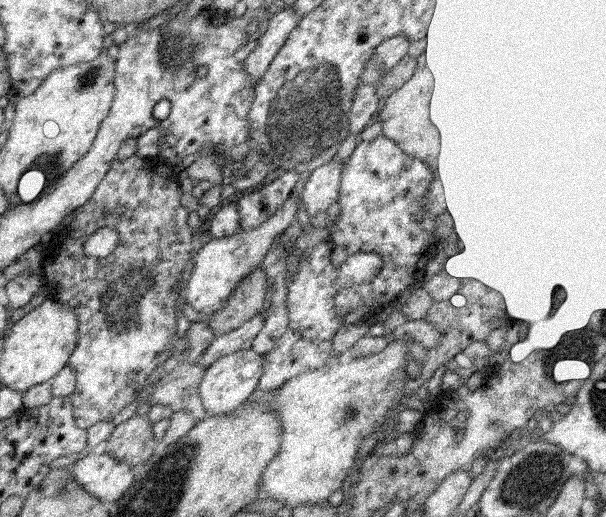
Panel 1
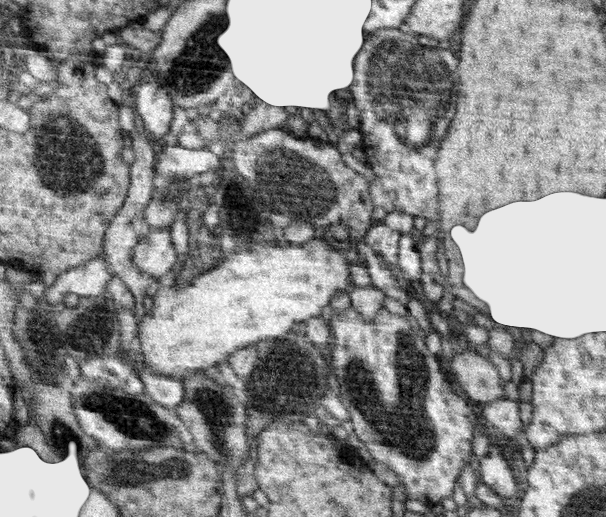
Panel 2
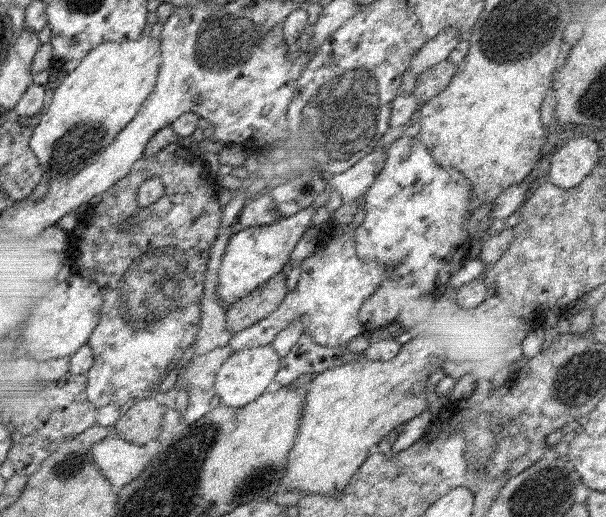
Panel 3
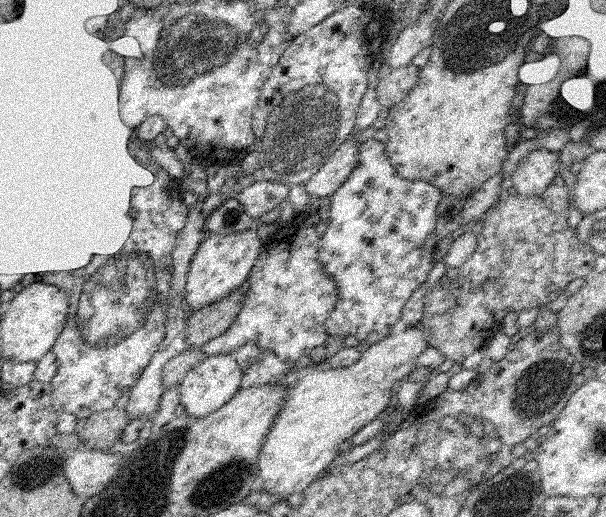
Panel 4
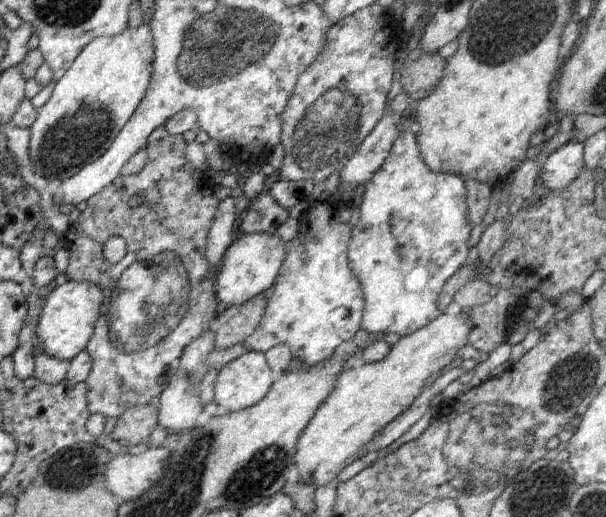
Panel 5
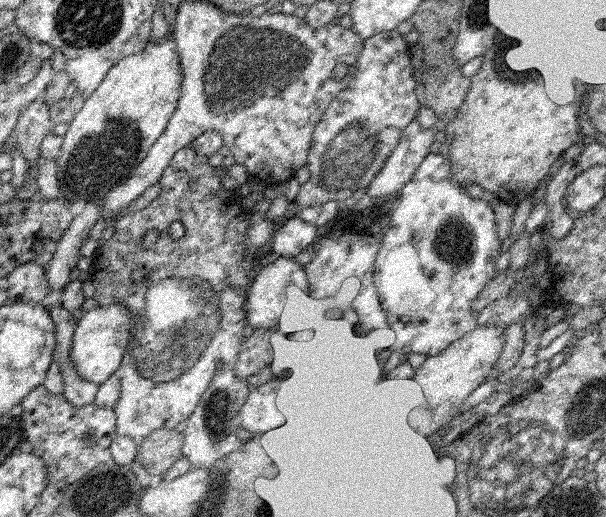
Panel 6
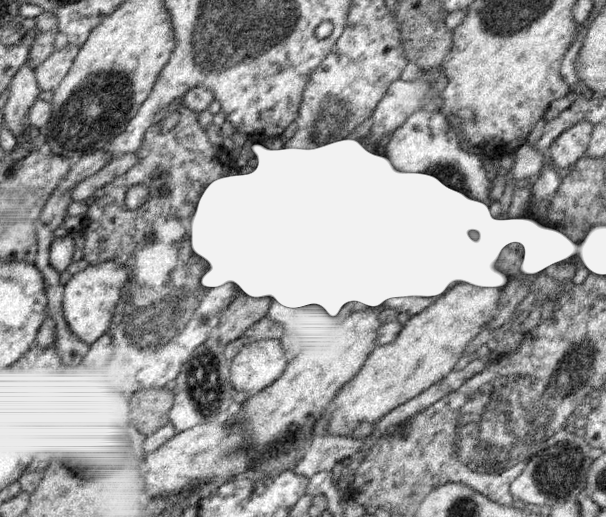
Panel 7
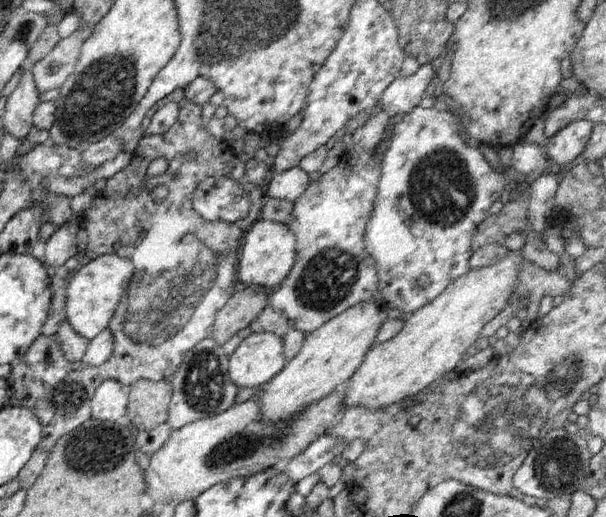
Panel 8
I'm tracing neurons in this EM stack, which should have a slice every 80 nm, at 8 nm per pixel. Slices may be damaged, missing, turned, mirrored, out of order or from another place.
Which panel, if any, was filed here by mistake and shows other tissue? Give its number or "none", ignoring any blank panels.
2

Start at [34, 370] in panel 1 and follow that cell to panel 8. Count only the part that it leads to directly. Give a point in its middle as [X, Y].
[95, 291]

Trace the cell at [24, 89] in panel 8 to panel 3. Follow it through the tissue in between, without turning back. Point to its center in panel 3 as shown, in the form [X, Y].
[17, 77]

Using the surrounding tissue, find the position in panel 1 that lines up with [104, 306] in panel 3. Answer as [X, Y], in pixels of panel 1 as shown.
[84, 325]

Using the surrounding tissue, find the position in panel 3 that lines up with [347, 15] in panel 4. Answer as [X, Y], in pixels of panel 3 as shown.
[385, 8]

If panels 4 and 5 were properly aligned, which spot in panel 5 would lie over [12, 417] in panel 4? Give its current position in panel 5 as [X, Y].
[43, 416]

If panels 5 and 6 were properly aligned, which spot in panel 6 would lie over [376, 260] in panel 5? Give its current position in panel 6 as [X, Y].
[401, 282]

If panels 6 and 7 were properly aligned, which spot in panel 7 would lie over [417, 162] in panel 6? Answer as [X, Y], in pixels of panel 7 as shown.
[402, 119]

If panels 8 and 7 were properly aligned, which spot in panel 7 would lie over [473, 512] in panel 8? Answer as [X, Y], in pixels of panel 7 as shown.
[474, 516]

